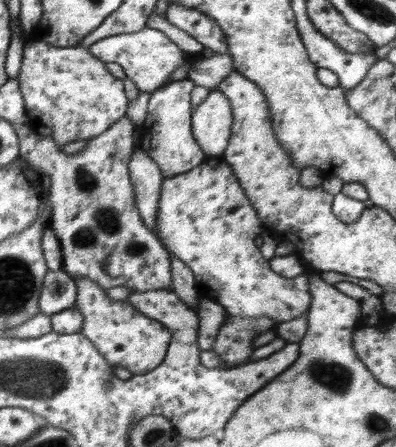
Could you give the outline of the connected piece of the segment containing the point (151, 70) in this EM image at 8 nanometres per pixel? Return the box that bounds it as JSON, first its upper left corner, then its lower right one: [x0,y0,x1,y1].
[88,26,189,93]

